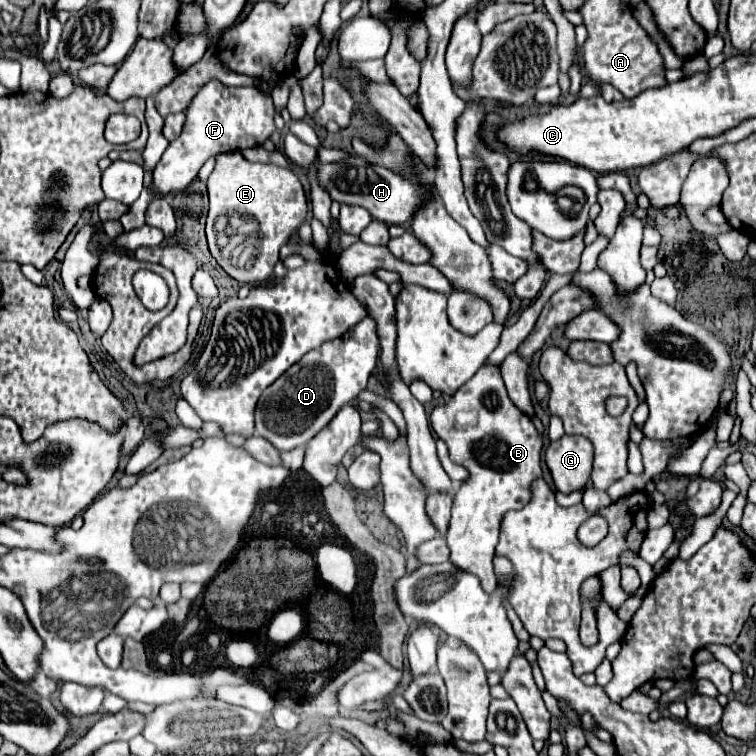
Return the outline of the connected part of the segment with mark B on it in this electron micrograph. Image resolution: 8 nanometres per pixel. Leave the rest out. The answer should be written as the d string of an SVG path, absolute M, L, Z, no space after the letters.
M480 367L470 383L464 383L452 399L430 415L432 429L446 441L450 457L470 471L470 479L454 495L452 519L446 533L450 563L480 579L486 593L494 591L494 547L500 519L510 509L522 509L530 501L530 483L542 477L542 437L534 421L508 397L498 367Z

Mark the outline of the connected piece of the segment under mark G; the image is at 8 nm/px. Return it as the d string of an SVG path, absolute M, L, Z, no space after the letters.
M564 435L550 443L544 461L560 493L582 491L592 471L592 443L584 437Z

